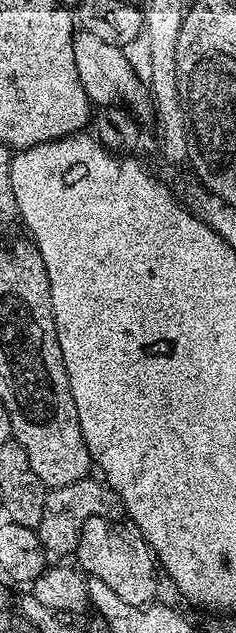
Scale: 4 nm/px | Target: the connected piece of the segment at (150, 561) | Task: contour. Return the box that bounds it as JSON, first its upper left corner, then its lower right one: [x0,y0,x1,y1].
[76,516,160,608]

